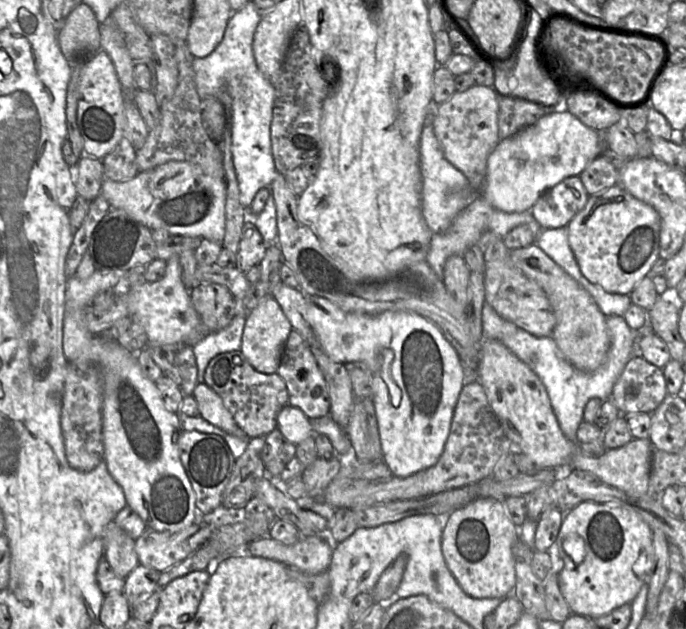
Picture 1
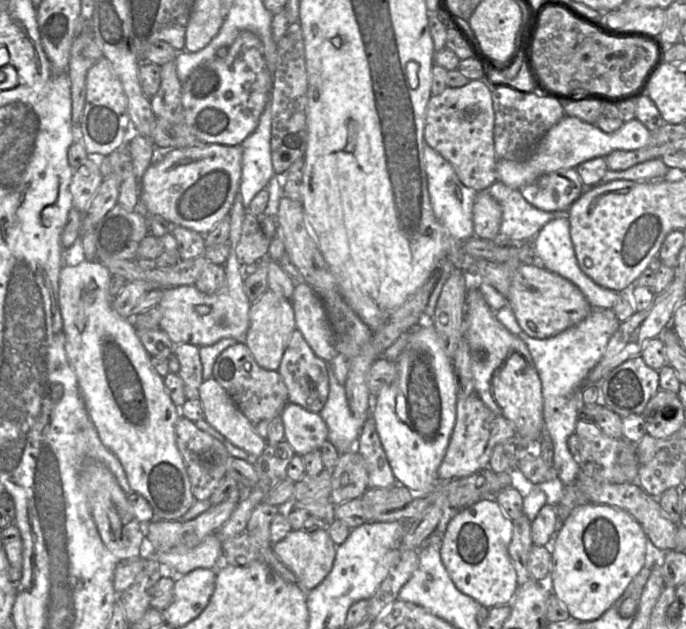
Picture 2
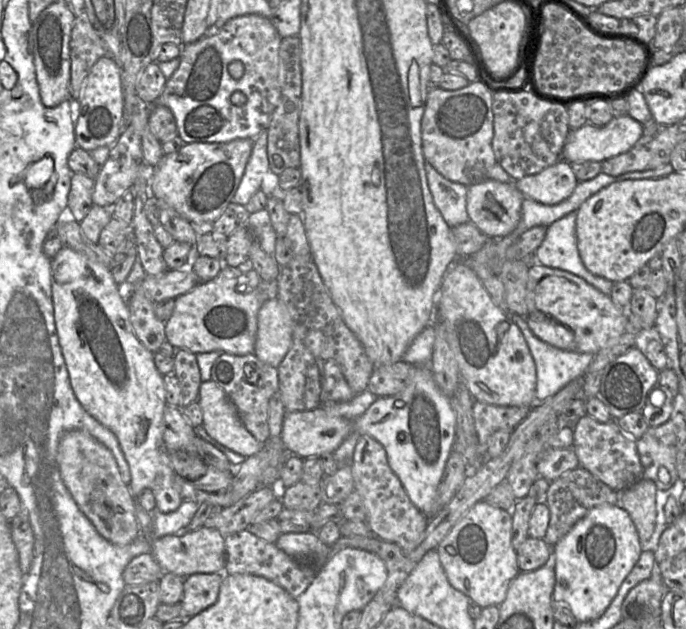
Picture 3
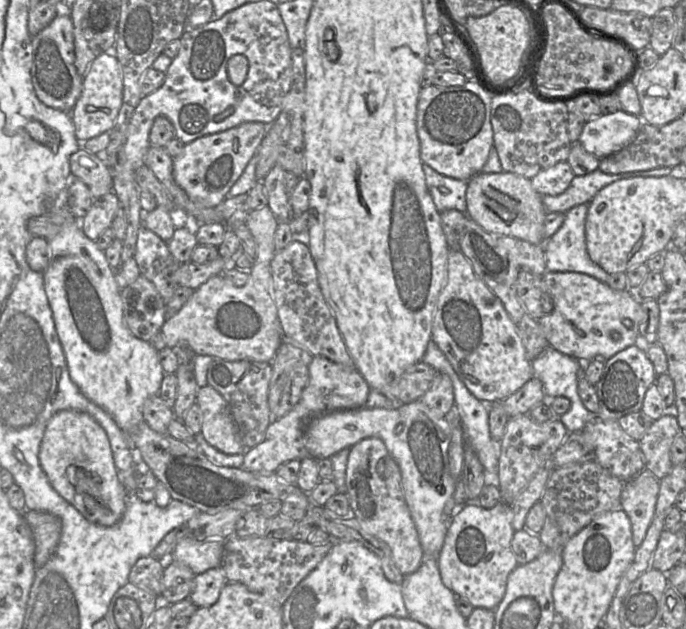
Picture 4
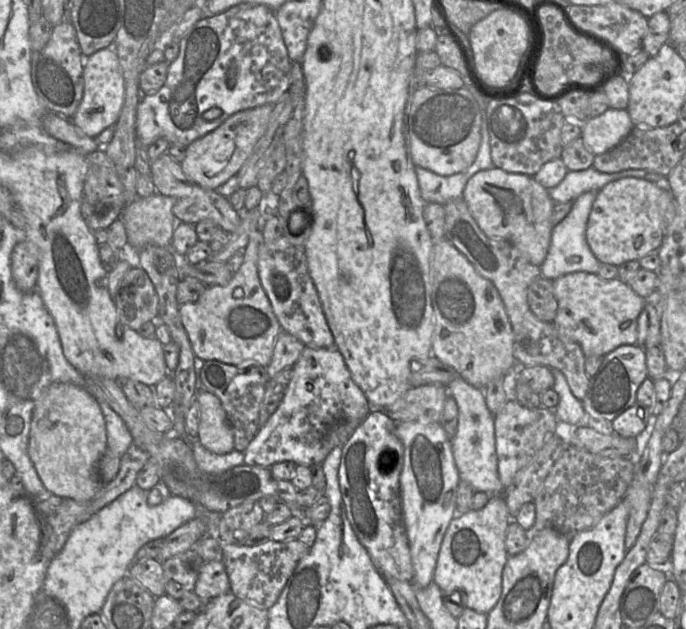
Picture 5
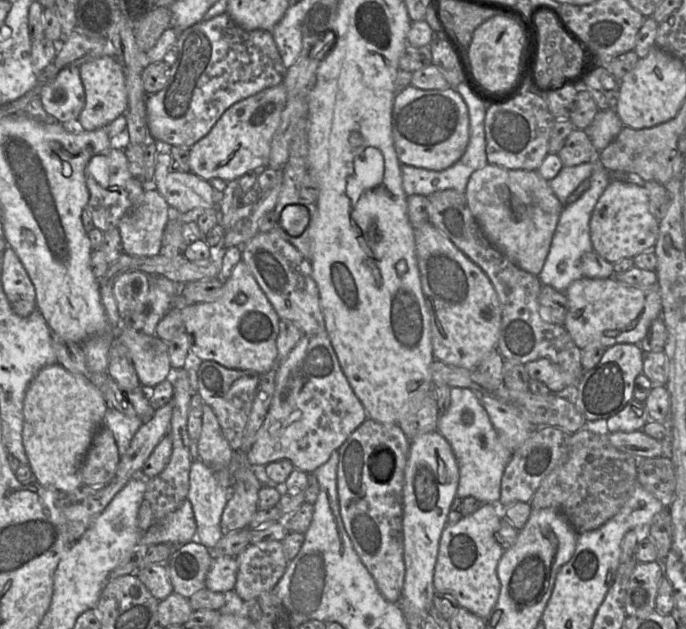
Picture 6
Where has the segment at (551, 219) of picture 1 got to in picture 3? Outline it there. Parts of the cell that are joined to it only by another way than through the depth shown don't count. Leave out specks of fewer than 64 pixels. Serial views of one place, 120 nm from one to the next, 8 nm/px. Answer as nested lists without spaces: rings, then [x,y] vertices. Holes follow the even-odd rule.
[[[560,160],[537,174],[515,181],[514,184],[525,198],[545,205],[555,205],[567,199],[578,182],[571,164]]]

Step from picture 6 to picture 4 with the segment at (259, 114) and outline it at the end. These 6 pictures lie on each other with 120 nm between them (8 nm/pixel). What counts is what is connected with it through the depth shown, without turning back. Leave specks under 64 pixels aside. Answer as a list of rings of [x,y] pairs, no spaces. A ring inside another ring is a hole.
[[[245,122],[185,144],[181,154],[173,158],[175,182],[192,200],[202,206],[217,207],[227,197],[227,193],[241,176],[250,159],[257,153],[268,126],[261,122]]]

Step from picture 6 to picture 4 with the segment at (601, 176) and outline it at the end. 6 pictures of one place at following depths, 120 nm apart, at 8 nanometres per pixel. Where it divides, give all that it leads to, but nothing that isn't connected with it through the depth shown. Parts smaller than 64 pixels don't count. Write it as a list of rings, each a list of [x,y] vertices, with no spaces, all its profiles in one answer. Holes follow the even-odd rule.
[[[583,203],[568,210],[562,225],[544,243],[546,269],[549,272],[580,272],[606,283],[609,274],[591,260],[586,248],[588,205]]]

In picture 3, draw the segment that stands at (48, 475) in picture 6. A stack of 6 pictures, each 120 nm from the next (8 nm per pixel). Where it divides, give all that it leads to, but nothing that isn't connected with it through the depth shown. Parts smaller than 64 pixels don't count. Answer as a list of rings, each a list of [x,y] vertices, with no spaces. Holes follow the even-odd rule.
[[[72,430],[61,437],[57,451],[60,477],[80,510],[97,532],[109,542],[125,546],[140,535],[136,500],[120,476],[111,451],[83,430]]]

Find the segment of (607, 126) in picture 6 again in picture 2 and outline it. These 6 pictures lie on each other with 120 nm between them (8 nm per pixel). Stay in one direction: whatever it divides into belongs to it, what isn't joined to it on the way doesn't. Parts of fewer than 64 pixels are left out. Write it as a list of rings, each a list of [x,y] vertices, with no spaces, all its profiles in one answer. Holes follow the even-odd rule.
[[[565,115],[547,131],[528,159],[523,161],[498,159],[496,163],[497,181],[519,190],[545,174],[558,170],[575,169],[583,162],[593,158],[605,158],[616,150],[633,151],[642,148],[647,144],[650,134],[651,132],[637,119],[624,122],[613,133],[605,133],[595,124],[588,124],[576,117]]]

